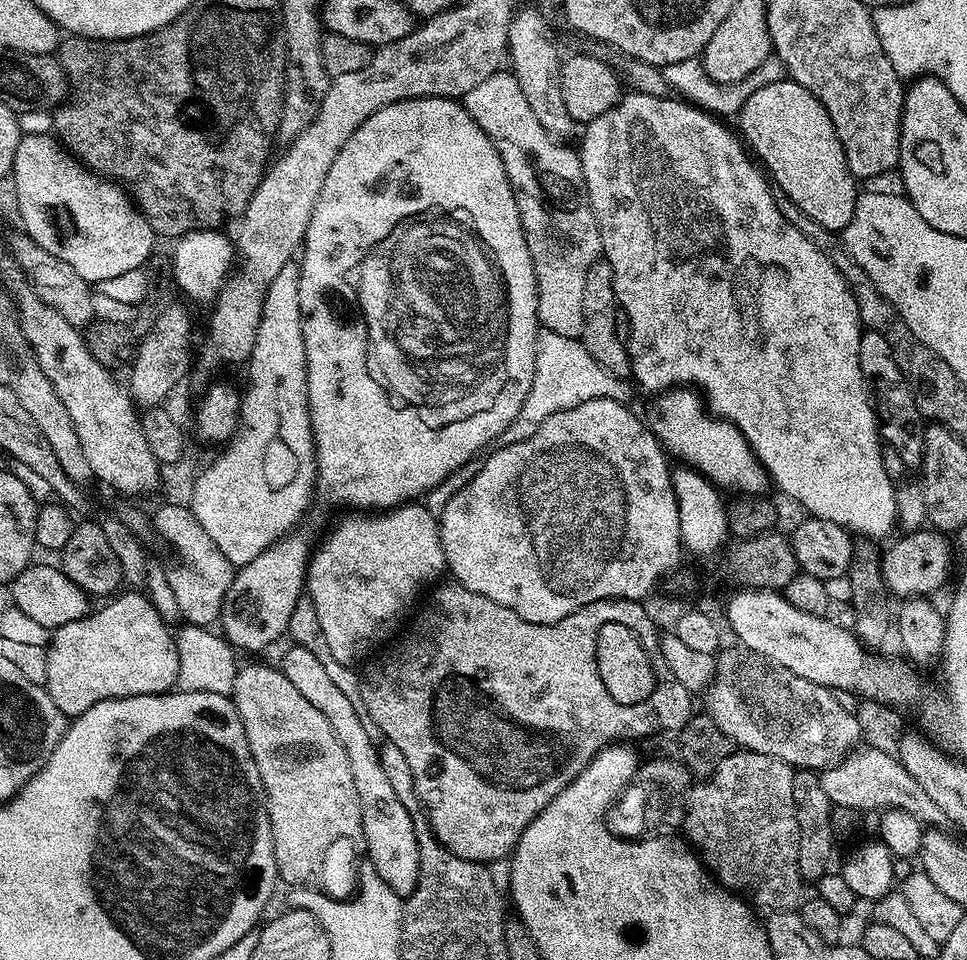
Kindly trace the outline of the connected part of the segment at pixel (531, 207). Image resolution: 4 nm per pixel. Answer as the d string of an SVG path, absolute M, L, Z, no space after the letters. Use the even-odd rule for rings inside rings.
M501 70L490 74L490 78L464 95L462 103L470 118L478 122L486 138L494 142L494 150L498 150L502 158L506 178L512 187L536 275L536 318L539 327L546 332L562 334L562 338L580 340L584 325L582 293L586 287L586 274L590 266L601 259L602 249L598 222L588 201L588 191L584 188L584 175L577 149L567 148L567 143L557 142L546 130L542 130L538 118L534 118L534 110L530 110L530 102L526 102L511 71Z

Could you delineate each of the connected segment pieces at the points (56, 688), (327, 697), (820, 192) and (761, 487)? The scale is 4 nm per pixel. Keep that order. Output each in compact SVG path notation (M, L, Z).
M124 590L109 599L105 608L89 611L80 620L66 622L66 626L51 633L52 644L48 649L47 689L54 706L69 718L81 716L90 706L103 700L123 696L159 696L176 688L178 678L178 650L173 629L164 625L160 612L140 593L140 590Z
M292 646L284 656L282 671L286 678L290 678L290 683L301 692L302 698L310 702L310 706L322 710L322 718L330 722L338 742L342 742L342 750L346 750L346 758L350 758L350 774L354 774L354 790L358 790L364 831L363 847L368 848L367 863L374 866L382 882L386 882L386 886L390 886L394 894L407 898L418 886L420 873L418 838L414 834L414 822L410 822L406 806L402 806L398 794L394 794L394 789L386 778L386 770L382 770L380 749L377 741L372 741L373 733L369 725L364 724L362 718L358 718L350 698L346 698L342 690L338 690L330 674L326 674L322 662L318 662L318 658L310 654L310 650Z
M790 78L773 79L770 85L759 87L746 100L738 113L739 120L741 128L739 131L745 143L765 168L775 187L784 190L784 194L814 221L832 232L842 232L853 217L854 206L860 192L857 179L846 162L845 150L842 149L842 142L838 139L838 132L818 98Z
M688 386L669 388L668 391L659 393L653 400L656 401L648 408L646 423L652 429L652 433L656 435L656 439L664 445L665 449L673 457L676 455L680 459L677 461L683 462L689 468L695 468L697 472L700 472L721 490L733 488L736 494L747 494L750 496L759 496L769 491L767 489L770 488L768 473L765 472L764 467L758 462L758 458L752 452L752 448L746 442L744 435L730 421L721 420L719 416L713 416L708 411L699 391L693 390Z

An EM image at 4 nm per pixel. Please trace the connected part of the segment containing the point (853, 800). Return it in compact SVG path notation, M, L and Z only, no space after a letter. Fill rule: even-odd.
M865 751L860 754L851 753L833 768L823 769L819 773L822 790L826 790L826 798L830 798L833 806L839 809L851 809L858 814L872 812L875 808L880 808L879 810L897 808L910 814L924 826L940 826L945 823L942 810L934 806L926 790L922 790L922 786L918 786L918 782L910 778L908 771L902 767L893 753Z

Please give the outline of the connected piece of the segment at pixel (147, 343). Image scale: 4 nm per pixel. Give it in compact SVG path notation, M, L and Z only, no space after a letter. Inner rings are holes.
M180 304L164 308L156 316L152 329L139 337L136 354L130 361L132 373L126 379L126 388L133 401L145 409L165 403L164 399L179 386L192 364L192 316Z

